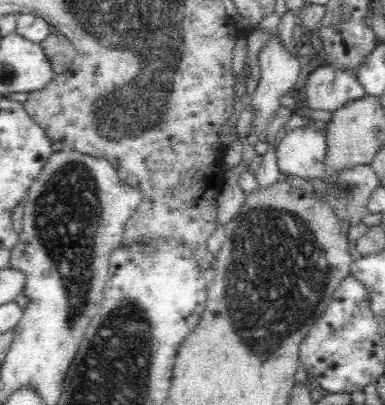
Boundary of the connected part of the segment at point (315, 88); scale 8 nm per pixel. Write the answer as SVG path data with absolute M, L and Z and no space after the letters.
M332 66L319 67L311 72L304 91L311 108L330 112L366 92L353 72Z

